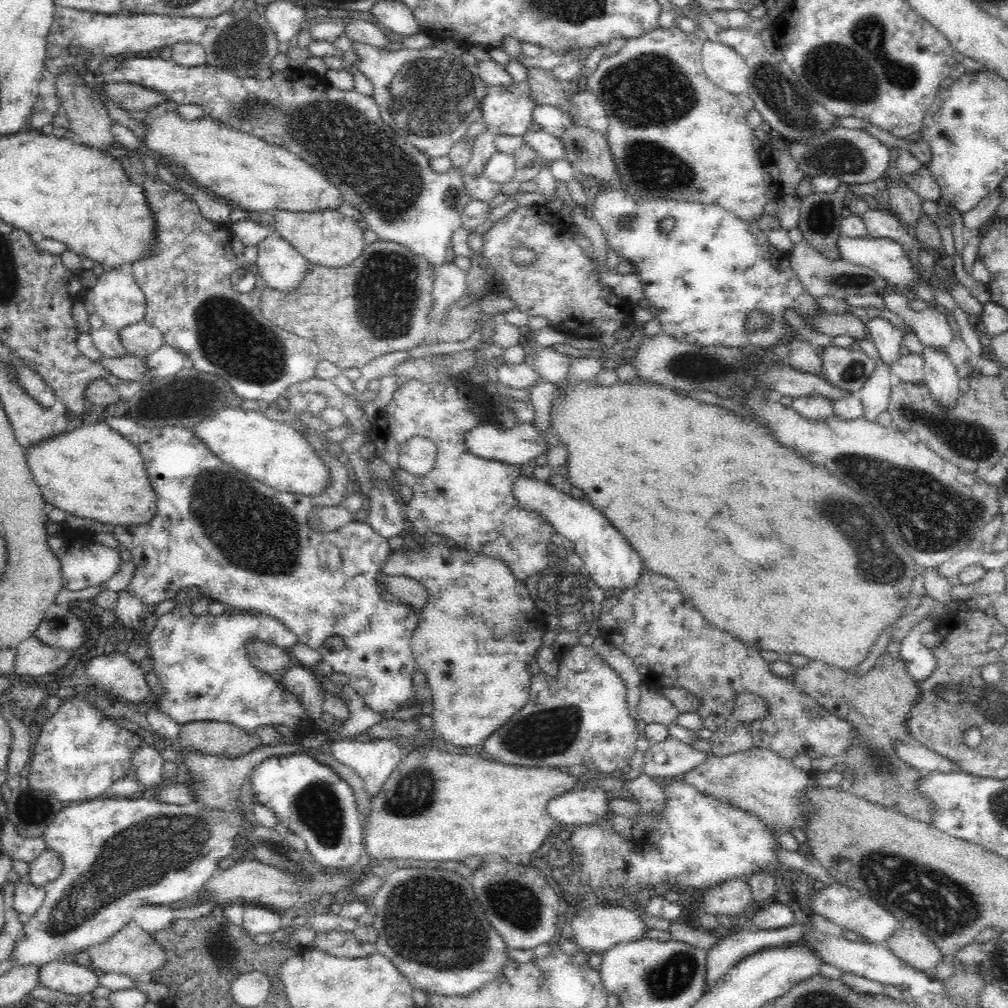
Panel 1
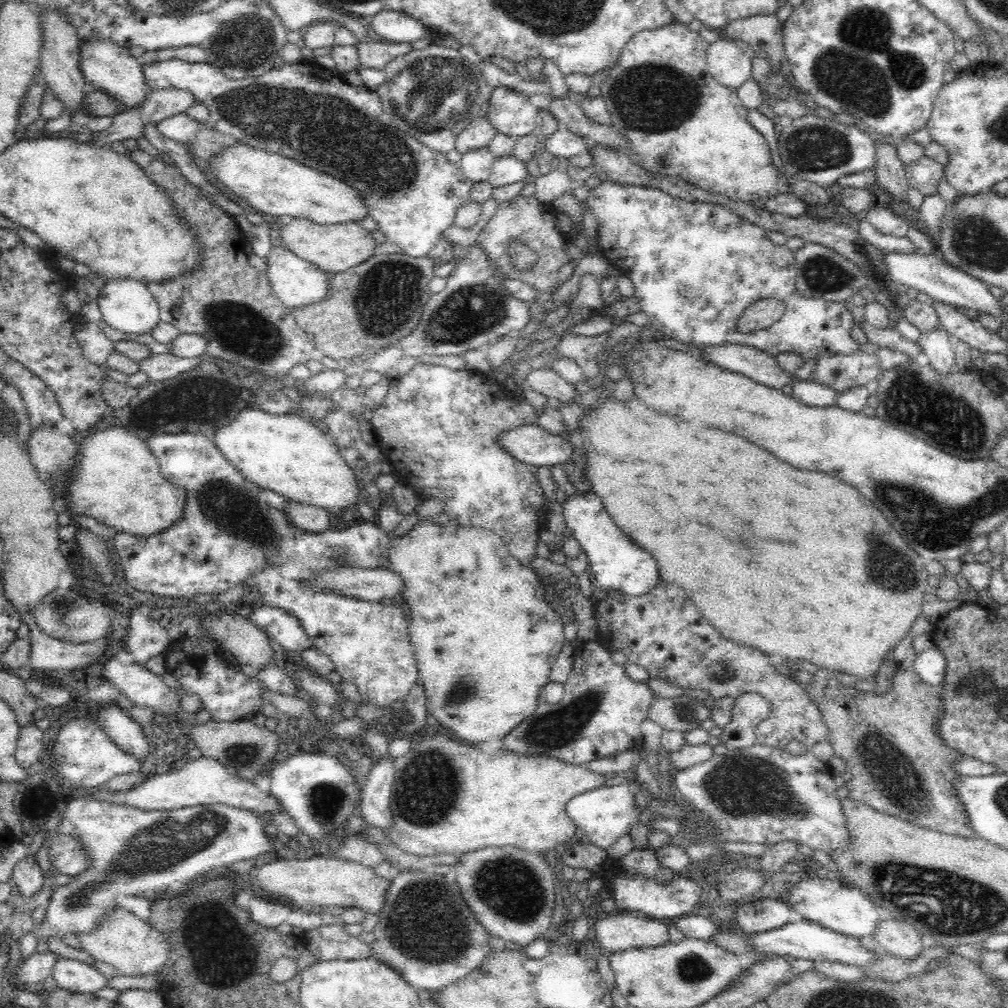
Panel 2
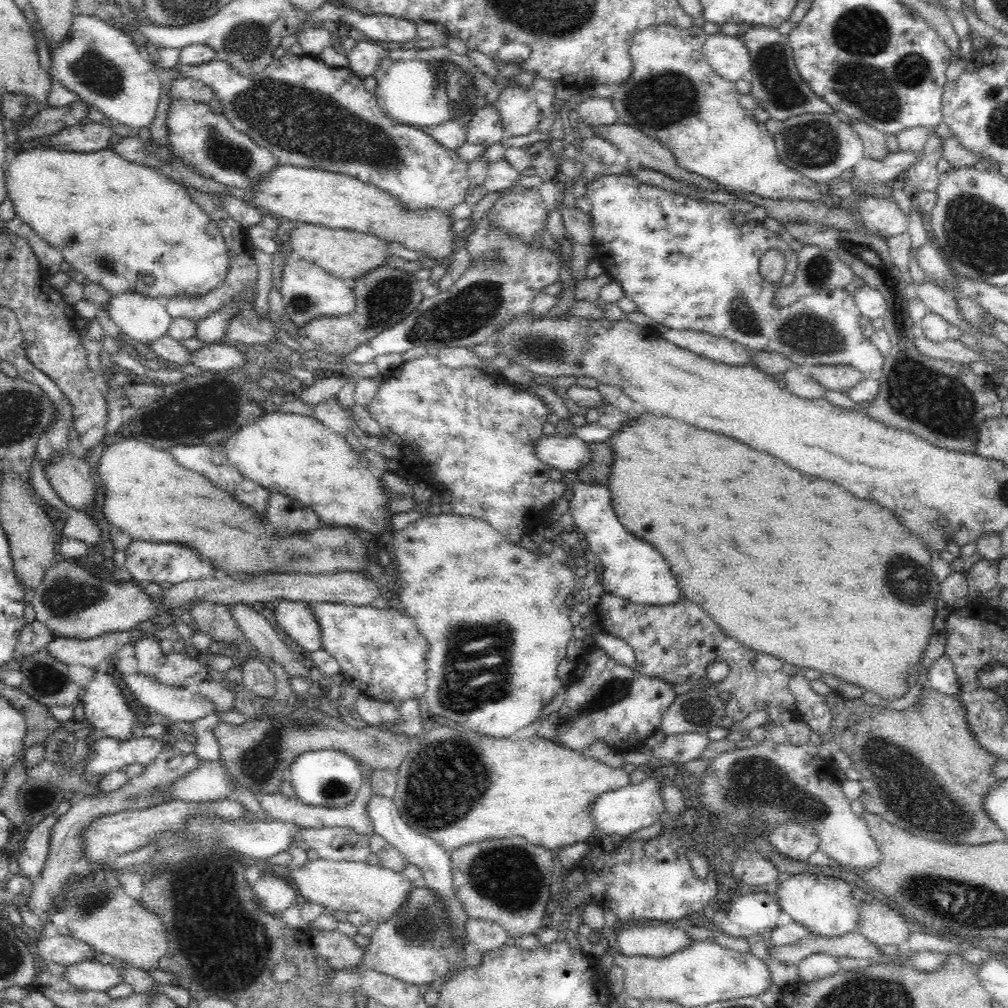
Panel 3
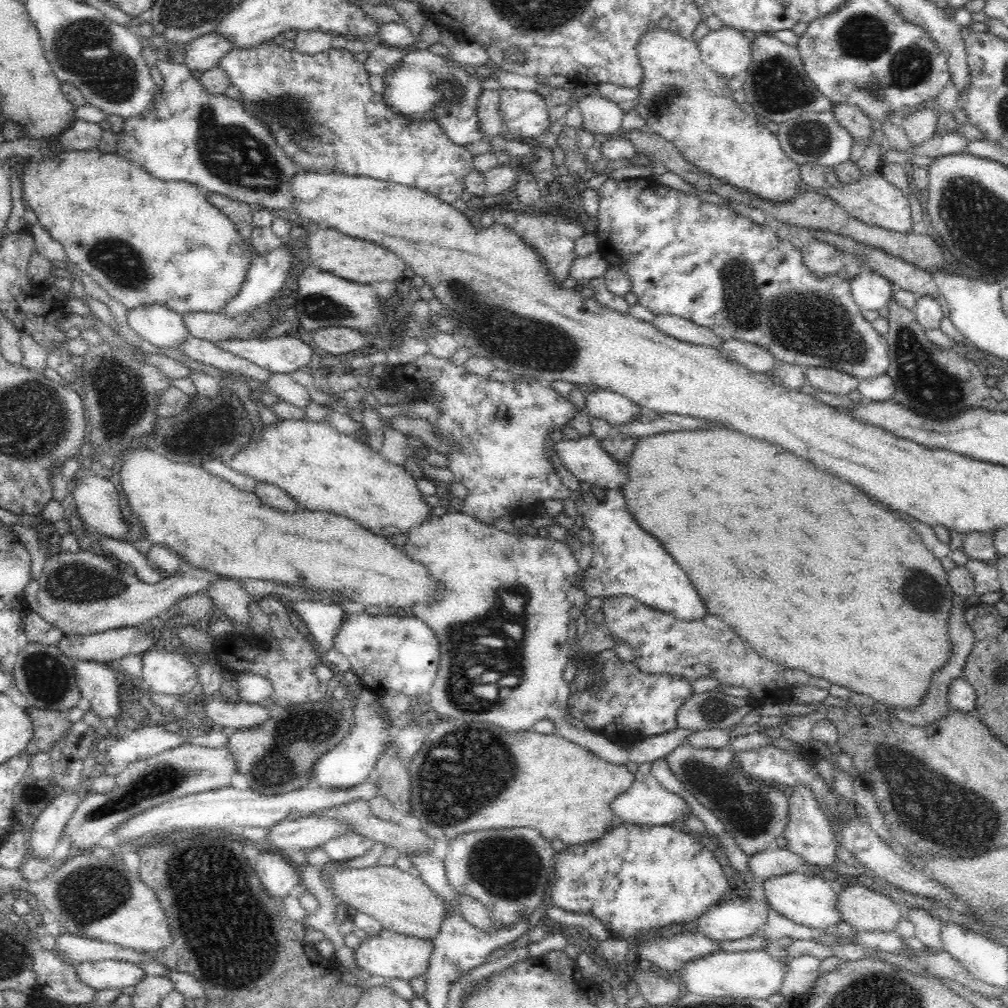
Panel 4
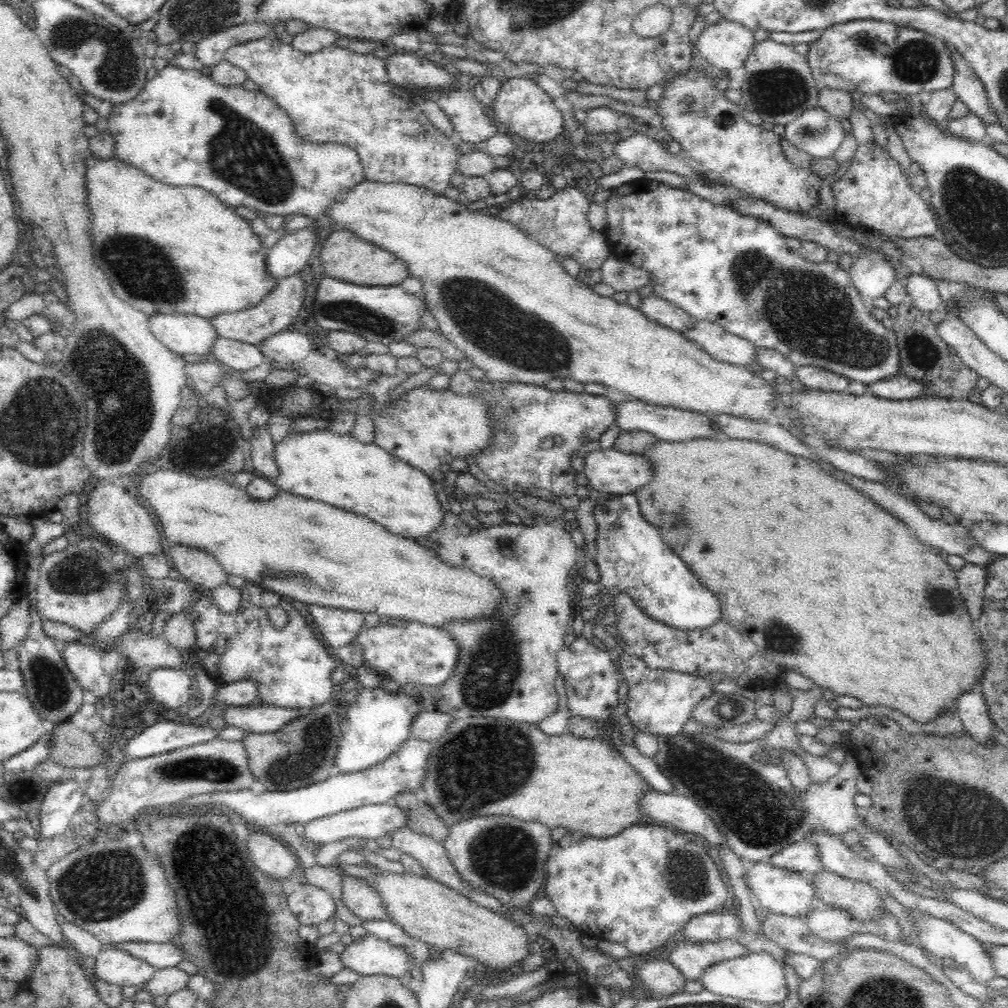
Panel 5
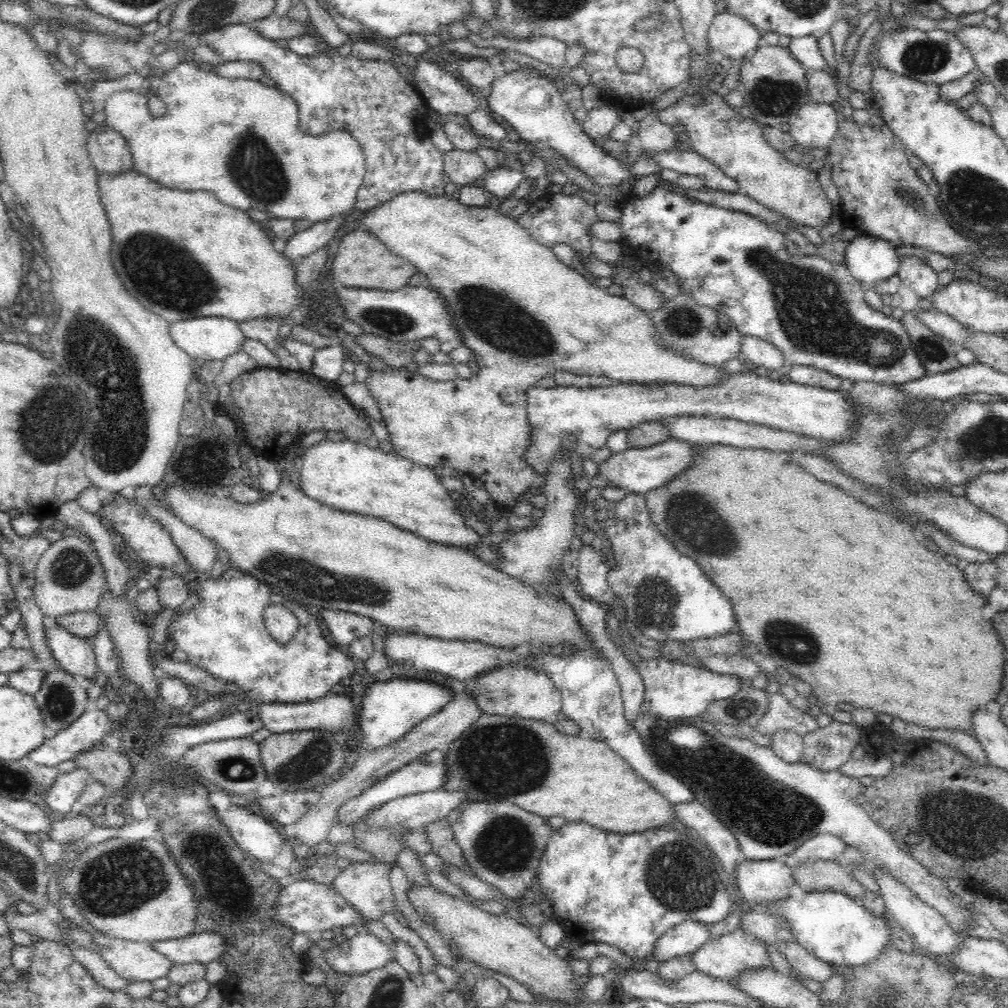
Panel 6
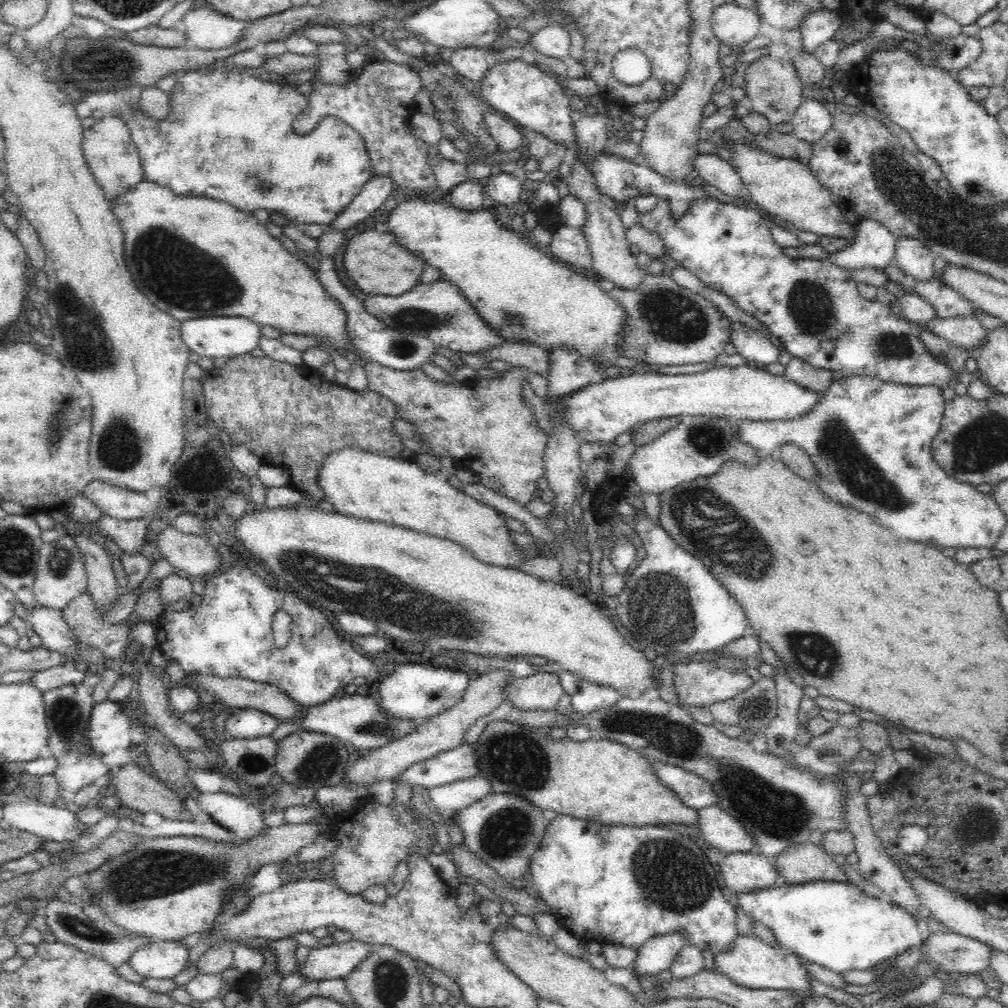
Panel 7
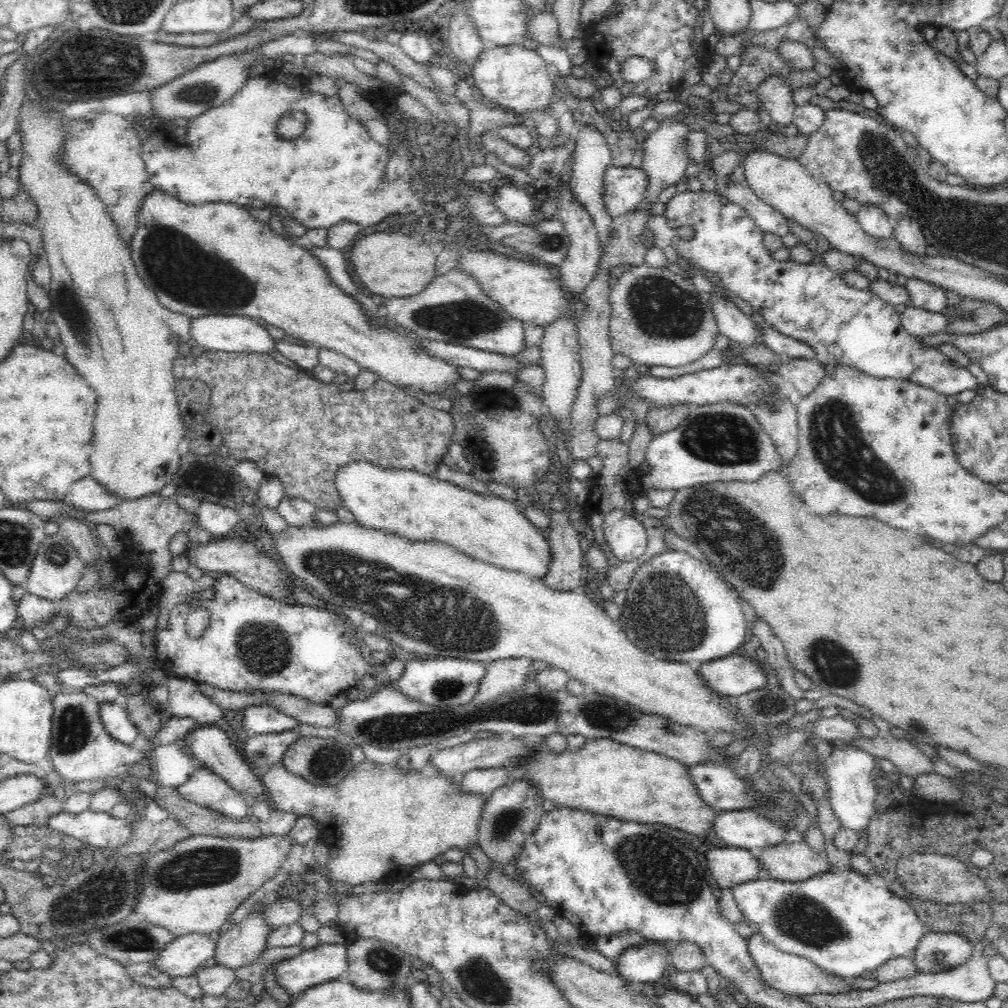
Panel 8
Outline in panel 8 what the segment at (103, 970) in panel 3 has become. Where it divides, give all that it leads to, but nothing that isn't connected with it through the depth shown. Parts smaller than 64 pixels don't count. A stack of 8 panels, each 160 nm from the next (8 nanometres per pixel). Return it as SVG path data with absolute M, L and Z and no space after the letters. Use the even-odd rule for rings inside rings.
M191 933L178 936L149 964L171 978L187 977L206 960L213 958L216 949L215 942L214 935Z

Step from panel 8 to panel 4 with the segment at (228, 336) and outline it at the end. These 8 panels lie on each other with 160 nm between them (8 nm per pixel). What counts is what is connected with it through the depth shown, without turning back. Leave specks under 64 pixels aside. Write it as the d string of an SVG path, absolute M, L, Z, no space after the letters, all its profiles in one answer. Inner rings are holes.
M162 304L130 308L126 319L132 331L157 347L176 349L189 336L182 315Z

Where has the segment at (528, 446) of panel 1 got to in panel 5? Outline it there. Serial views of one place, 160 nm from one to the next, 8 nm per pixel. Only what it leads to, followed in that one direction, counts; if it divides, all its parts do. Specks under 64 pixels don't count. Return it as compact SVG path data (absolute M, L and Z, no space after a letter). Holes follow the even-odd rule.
M612 448L587 452L583 450L584 474L590 481L592 490L610 495L626 495L634 493L639 487L645 486L652 478L654 467L642 455L626 454Z

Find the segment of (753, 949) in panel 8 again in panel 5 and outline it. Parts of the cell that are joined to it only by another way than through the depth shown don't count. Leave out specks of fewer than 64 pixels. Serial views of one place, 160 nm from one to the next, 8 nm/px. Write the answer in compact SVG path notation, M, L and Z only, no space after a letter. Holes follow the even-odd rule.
M736 938L713 942L684 941L674 946L668 961L678 968L687 982L698 981L716 962L731 960L749 954L746 946Z

